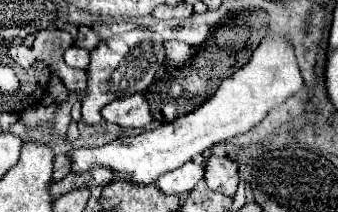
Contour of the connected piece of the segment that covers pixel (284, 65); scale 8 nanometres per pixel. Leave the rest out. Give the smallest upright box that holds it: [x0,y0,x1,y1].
[70,38,304,184]

